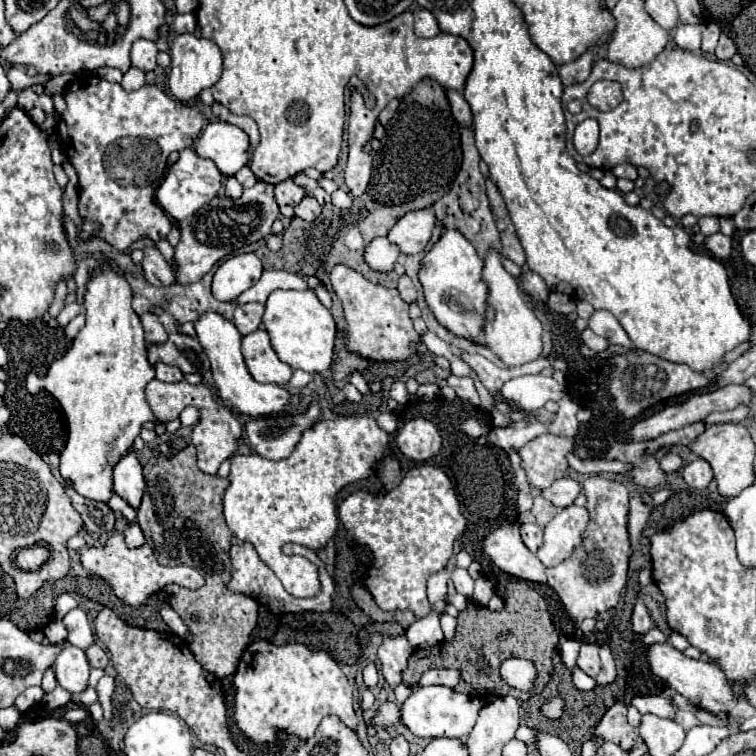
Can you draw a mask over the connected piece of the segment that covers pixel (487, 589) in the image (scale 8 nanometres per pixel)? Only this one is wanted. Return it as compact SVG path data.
M476 578L476 584L474 584L474 594L472 594L472 602L474 604L480 604L480 606L486 606L490 602L490 598L494 596L494 586L490 580L486 578Z

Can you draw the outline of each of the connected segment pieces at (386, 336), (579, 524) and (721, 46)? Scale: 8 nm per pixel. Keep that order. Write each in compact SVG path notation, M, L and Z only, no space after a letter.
M334 266L332 286L336 296L342 300L344 316L348 322L348 350L358 352L368 360L406 360L412 354L410 344L420 340L412 328L408 316L408 304L398 296L398 290L384 288L368 282L362 274L354 272L348 266Z
M566 506L546 524L544 544L538 548L536 558L548 568L564 562L570 556L572 548L580 544L588 520L590 516L586 508Z
M720 34L720 42L716 46L716 58L722 60L722 62L728 62L734 54L736 54L736 44L726 36L726 34Z

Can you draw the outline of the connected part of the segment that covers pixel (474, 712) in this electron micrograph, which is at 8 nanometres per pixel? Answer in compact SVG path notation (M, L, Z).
M428 686L414 690L412 696L402 704L402 722L414 736L422 736L422 738L436 738L436 736L466 738L472 726L476 724L480 708L482 708L482 700L476 696L458 694L446 686Z

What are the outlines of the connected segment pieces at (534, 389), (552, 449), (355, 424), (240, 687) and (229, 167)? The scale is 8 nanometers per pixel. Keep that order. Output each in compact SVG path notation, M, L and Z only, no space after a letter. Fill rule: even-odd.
M518 376L508 380L500 394L512 406L522 412L534 412L544 408L548 400L560 400L564 396L564 388L552 376Z
M544 434L528 442L522 450L522 466L532 486L544 490L554 480L566 474L568 462L566 454L574 450L572 438L558 438L552 434Z
M340 416L336 420L322 420L314 428L306 430L300 444L296 446L292 456L286 460L274 462L268 458L260 458L258 454L234 456L232 468L228 474L230 486L224 494L224 516L226 516L226 524L228 524L230 532L240 542L250 542L256 548L260 560L266 566L278 571L276 576L280 578L280 582L292 596L306 598L306 596L318 594L320 582L318 582L316 566L302 556L284 556L280 550L284 544L289 542L302 544L302 546L310 548L312 552L318 552L320 548L324 548L338 530L336 494L350 482L370 478L376 472L378 462L388 454L388 446L390 446L388 434L378 428L374 418Z
M254 642L250 646L250 668L234 674L238 728L254 742L270 742L270 730L286 730L300 740L312 738L318 724L326 716L338 716L350 730L356 730L358 716L352 706L352 684L332 656L306 644L288 642L274 646L270 642ZM242 696L242 700L238 700ZM238 702L242 706L238 706Z
M228 122L208 124L194 150L200 158L208 158L224 176L234 176L248 162L248 134Z

